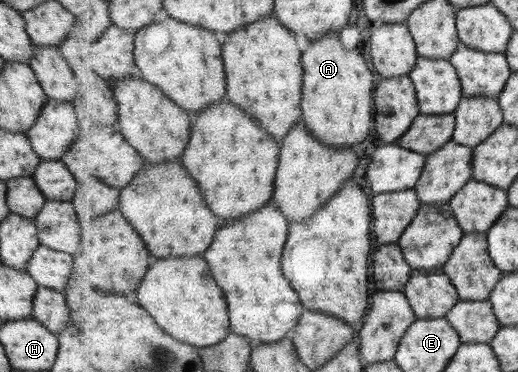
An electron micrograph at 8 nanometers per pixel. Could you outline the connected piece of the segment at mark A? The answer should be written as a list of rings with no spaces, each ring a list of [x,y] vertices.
[[[329,33],[310,42],[307,50],[302,56],[304,65],[304,90],[303,102],[303,123],[309,124],[309,130],[312,135],[316,136],[321,142],[327,145],[338,146],[338,148],[349,148],[361,144],[371,130],[371,116],[373,116],[373,99],[375,82],[373,82],[373,72],[369,70],[363,54],[359,52],[356,46],[351,51],[345,50],[341,44],[339,33]]]

